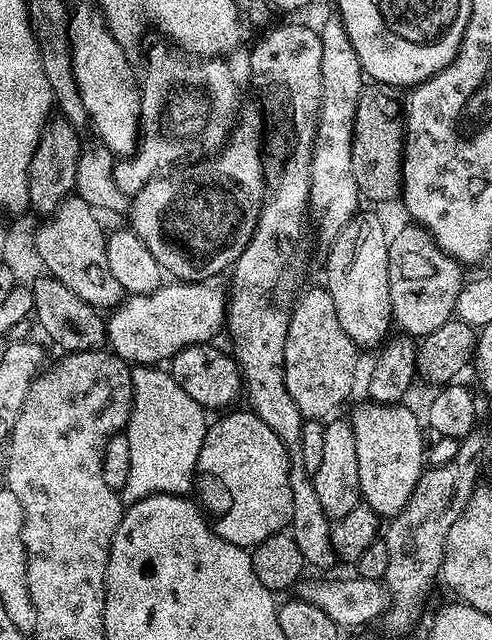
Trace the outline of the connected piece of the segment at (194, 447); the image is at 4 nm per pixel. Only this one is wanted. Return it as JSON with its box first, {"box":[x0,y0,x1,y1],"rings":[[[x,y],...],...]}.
{"box":[119,365,209,506],"rings":[[[136,365],[131,371],[131,385],[134,394],[131,396],[130,418],[125,429],[129,442],[129,476],[119,491],[120,499],[124,505],[130,506],[157,493],[171,495],[188,493],[193,486],[196,460],[200,456],[204,436],[209,427],[206,409],[194,402],[185,390],[181,390],[170,371],[159,366]]]}

